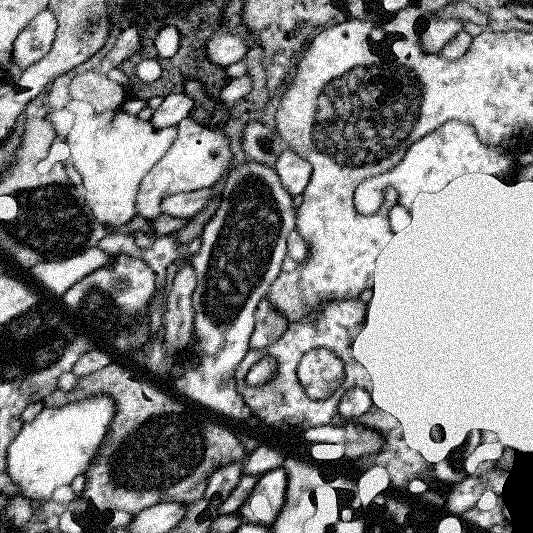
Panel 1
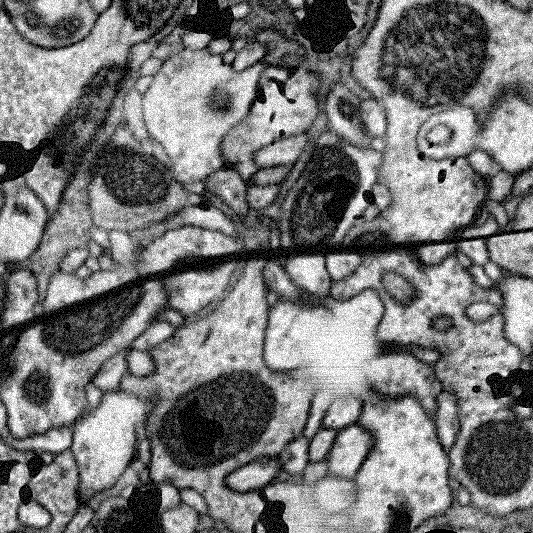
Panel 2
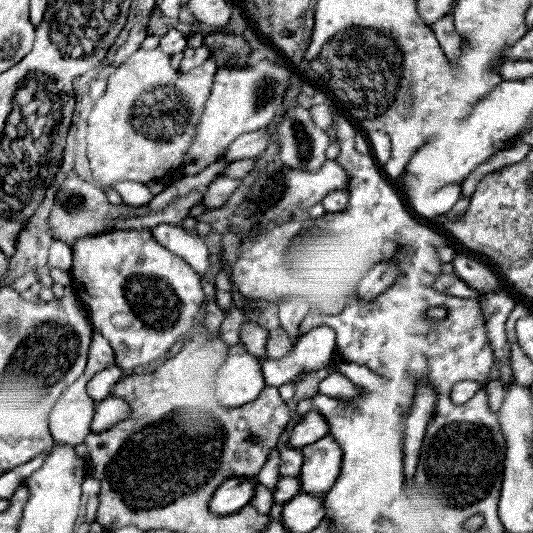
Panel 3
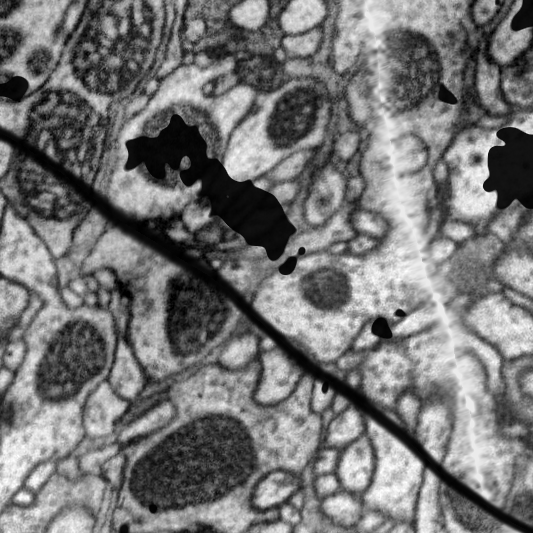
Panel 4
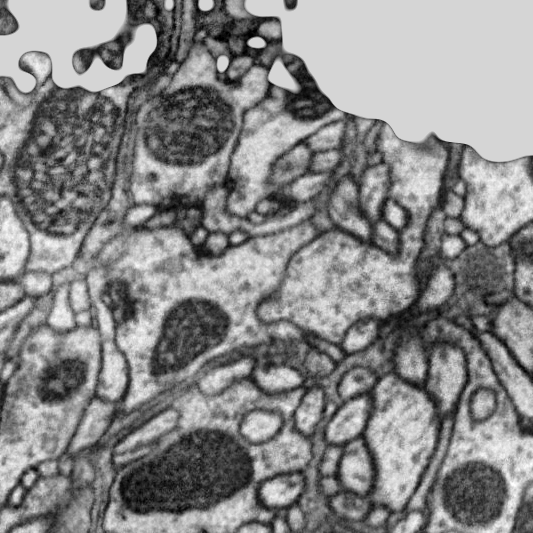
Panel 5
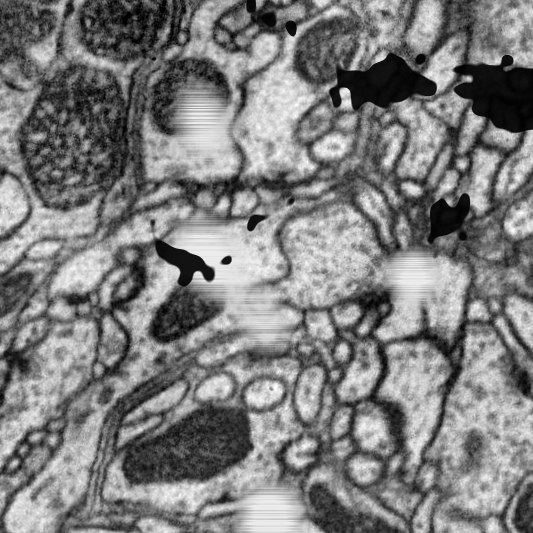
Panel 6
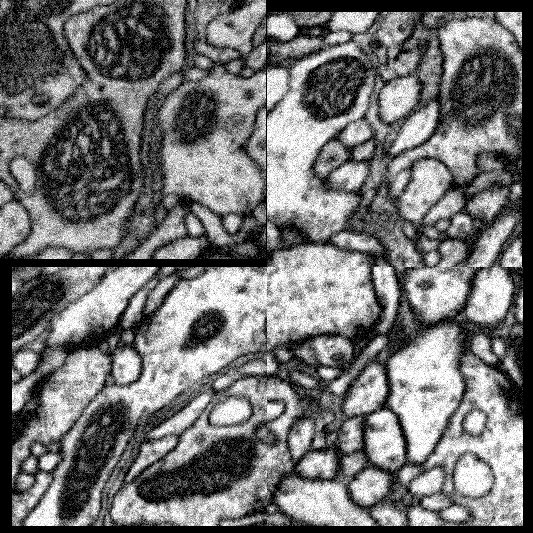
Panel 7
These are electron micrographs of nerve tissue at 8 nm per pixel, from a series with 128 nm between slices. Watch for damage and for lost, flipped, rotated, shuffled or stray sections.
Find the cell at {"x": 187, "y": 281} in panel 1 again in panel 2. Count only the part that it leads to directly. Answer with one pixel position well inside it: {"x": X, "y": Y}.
{"x": 219, "y": 408}

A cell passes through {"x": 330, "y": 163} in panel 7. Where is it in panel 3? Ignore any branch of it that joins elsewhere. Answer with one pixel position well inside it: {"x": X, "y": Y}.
{"x": 83, "y": 210}

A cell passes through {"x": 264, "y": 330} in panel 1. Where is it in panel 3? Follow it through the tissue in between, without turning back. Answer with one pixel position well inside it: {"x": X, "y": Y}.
{"x": 292, "y": 311}

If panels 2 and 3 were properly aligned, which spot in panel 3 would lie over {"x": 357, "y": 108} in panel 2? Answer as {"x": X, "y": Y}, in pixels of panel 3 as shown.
{"x": 295, "y": 113}

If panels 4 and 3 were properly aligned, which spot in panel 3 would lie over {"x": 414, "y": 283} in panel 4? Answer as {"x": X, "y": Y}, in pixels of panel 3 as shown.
{"x": 401, "y": 246}

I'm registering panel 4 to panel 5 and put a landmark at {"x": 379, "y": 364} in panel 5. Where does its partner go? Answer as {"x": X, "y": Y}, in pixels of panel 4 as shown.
{"x": 371, "y": 383}

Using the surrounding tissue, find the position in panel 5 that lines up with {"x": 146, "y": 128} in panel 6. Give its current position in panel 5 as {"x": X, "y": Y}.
{"x": 150, "y": 157}

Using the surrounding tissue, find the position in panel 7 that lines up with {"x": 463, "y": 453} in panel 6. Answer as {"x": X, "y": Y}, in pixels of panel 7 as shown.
{"x": 454, "y": 478}

